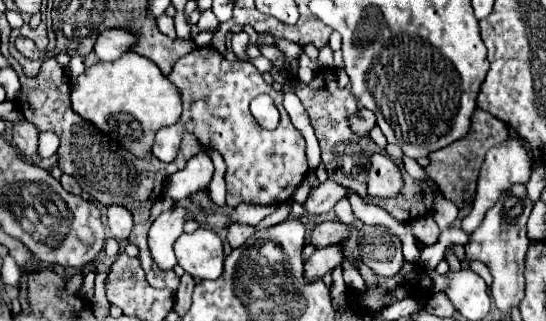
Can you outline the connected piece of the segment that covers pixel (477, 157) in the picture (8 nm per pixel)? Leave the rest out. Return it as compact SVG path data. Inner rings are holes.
M477 108L475 114L473 114L469 132L461 140L449 144L449 146L445 146L445 148L441 148L437 152L431 152L429 154L431 162L425 168L425 172L441 188L441 192L443 192L443 196L447 200L451 200L457 208L465 208L475 198L475 184L477 184L479 168L481 168L481 164L485 160L487 150L493 148L493 146L503 144L507 138L509 138L507 126L501 120L497 120L495 116L489 116L489 112L485 114L485 112L481 112Z

